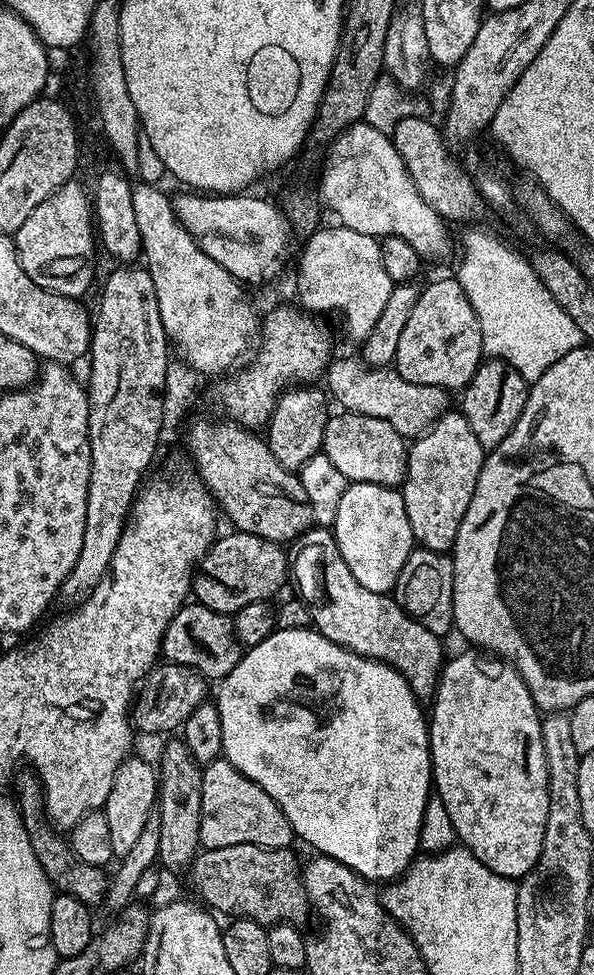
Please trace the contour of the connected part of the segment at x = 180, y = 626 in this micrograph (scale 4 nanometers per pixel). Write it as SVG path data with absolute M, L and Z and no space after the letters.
M195 602L185 603L184 607L176 611L162 645L162 656L167 663L193 668L212 682L219 682L226 674L230 674L230 670L238 666L241 655L242 645L236 636L233 617Z

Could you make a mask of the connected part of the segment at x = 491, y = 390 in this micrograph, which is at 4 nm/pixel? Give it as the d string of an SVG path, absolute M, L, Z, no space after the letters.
M485 359L476 369L472 381L463 389L462 411L466 422L470 422L470 430L474 430L474 438L478 438L485 450L497 448L502 438L506 438L506 434L514 430L528 401L529 387L529 381L524 380L518 370L501 360Z

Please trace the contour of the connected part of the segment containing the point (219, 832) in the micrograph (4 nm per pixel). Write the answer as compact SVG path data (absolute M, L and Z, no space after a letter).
M221 758L207 765L200 777L200 789L202 790L200 842L205 849L225 848L226 846L238 846L239 844L253 844L259 848L293 847L292 823L286 818L286 814L282 814L282 810L276 805L274 798L270 798L270 794L266 794L266 790L262 790L262 786L250 782L250 778L243 776L229 760Z

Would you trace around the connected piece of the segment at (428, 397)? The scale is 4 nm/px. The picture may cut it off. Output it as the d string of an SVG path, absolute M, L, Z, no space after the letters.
M333 359L326 369L328 376L327 391L346 412L357 412L370 418L382 418L382 422L390 422L394 430L405 438L419 438L449 411L449 389L438 386L422 386L414 382L406 382L391 367L369 368L361 367L352 360Z

